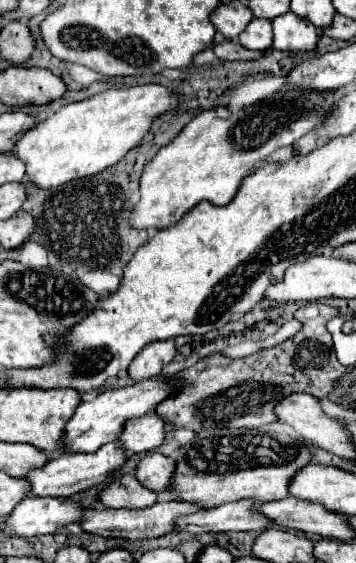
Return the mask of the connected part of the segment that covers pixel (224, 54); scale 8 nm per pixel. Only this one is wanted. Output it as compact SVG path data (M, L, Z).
M224 40L220 44L214 44L214 54L220 60L256 60L264 56L262 52L250 52L244 46L240 46L238 40Z

